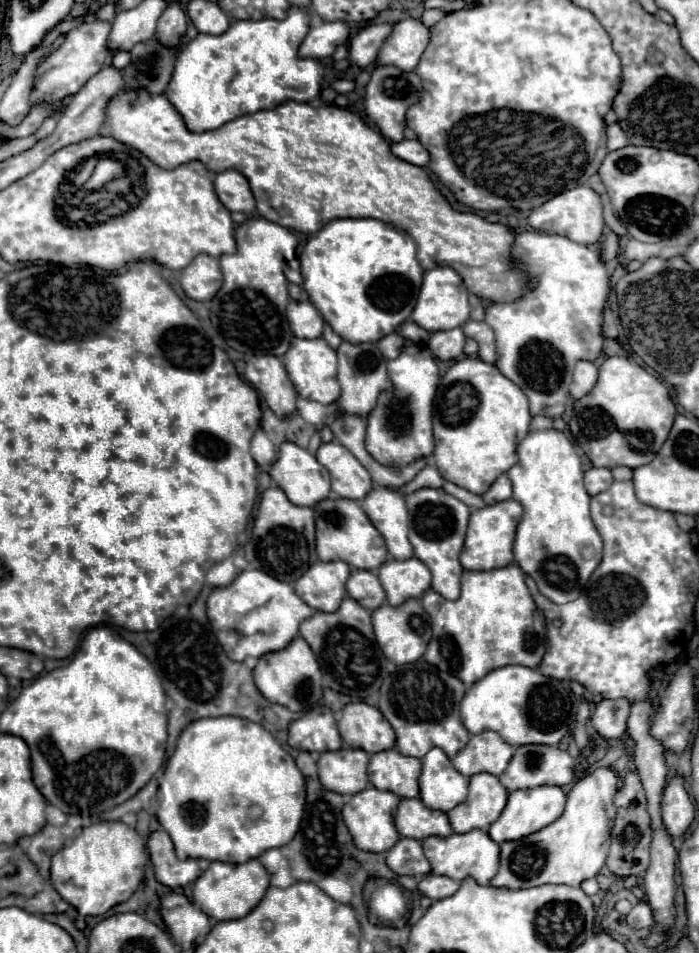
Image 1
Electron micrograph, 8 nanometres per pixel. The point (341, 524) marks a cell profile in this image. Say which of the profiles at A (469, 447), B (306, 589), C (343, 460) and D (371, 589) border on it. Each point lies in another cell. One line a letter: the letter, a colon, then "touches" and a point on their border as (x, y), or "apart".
A: apart
B: touches (333, 560)
C: touches (346, 497)
D: touches (364, 569)

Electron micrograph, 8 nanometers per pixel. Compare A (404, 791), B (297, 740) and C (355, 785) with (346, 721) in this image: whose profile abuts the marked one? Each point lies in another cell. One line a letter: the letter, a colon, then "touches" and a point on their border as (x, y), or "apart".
A: touches (383, 750)
B: touches (338, 732)
C: touches (357, 748)

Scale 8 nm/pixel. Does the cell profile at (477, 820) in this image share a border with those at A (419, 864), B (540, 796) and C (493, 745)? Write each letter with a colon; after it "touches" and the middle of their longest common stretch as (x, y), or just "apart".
A: apart
B: touches (501, 812)
C: touches (484, 772)

